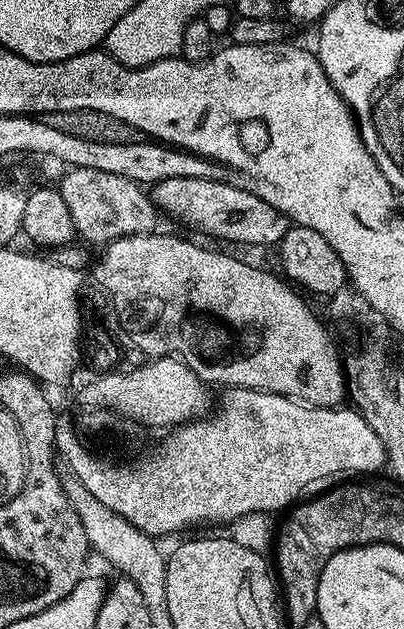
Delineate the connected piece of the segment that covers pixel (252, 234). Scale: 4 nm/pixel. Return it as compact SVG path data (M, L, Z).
M168 176L155 181L150 195L153 204L161 213L169 212L212 236L222 240L233 240L236 244L279 245L281 238L288 232L290 221L270 202L258 198L251 190L230 186L221 180L207 180L193 176Z

